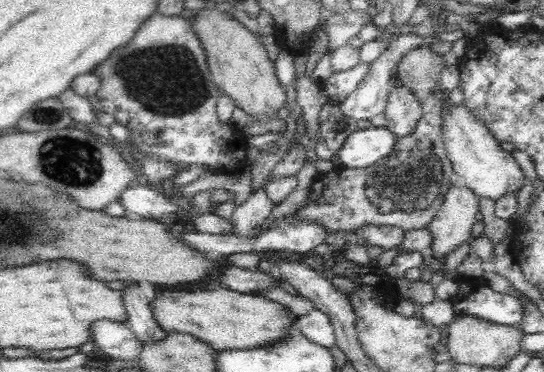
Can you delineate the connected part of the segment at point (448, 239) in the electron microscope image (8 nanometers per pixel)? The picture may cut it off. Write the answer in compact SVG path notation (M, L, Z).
M460 183L447 191L443 205L426 228L431 236L433 259L444 262L451 252L471 241L472 227L477 221L478 198Z

